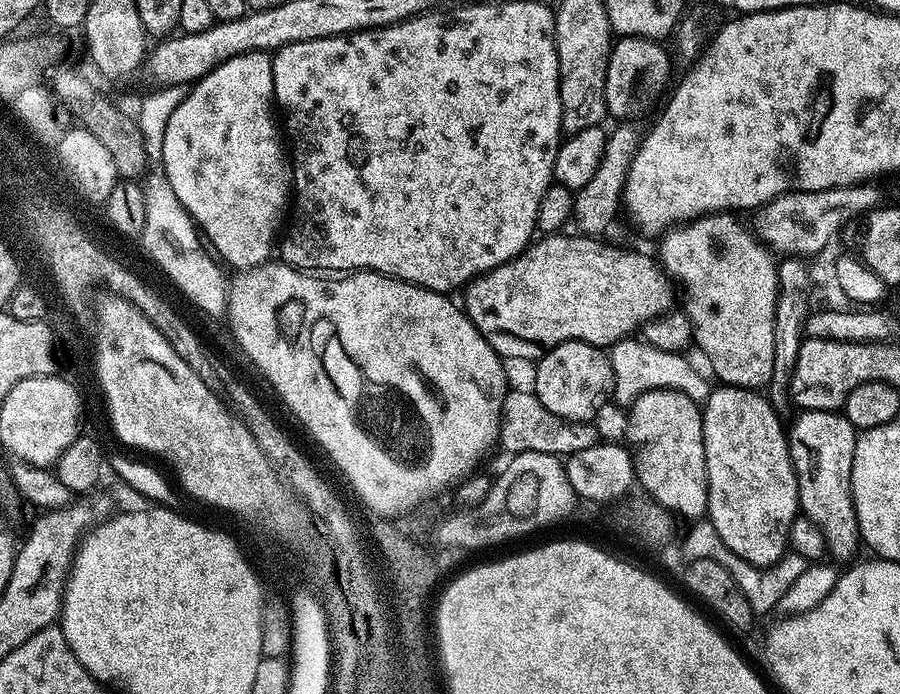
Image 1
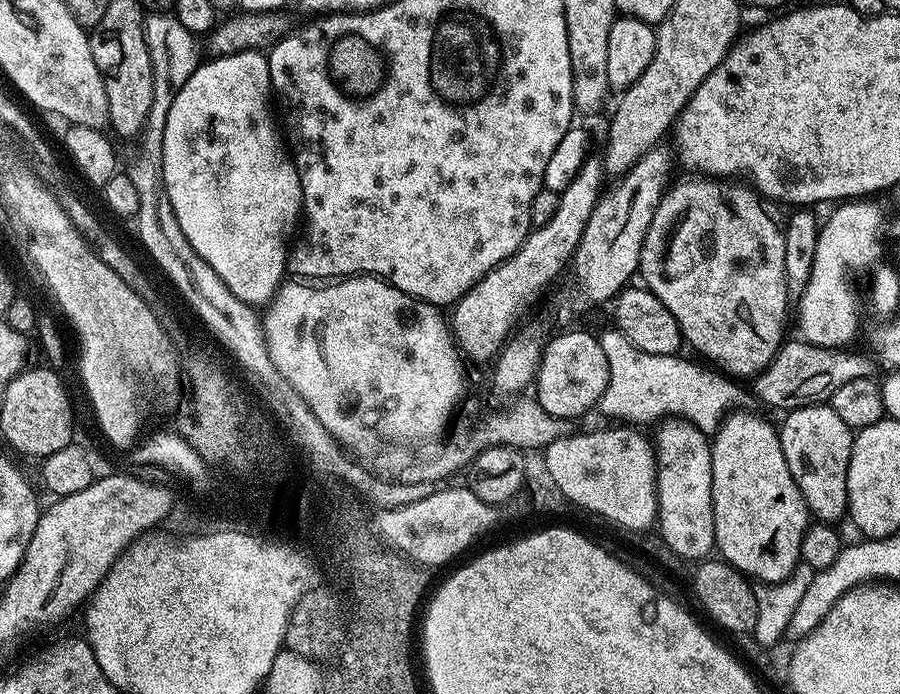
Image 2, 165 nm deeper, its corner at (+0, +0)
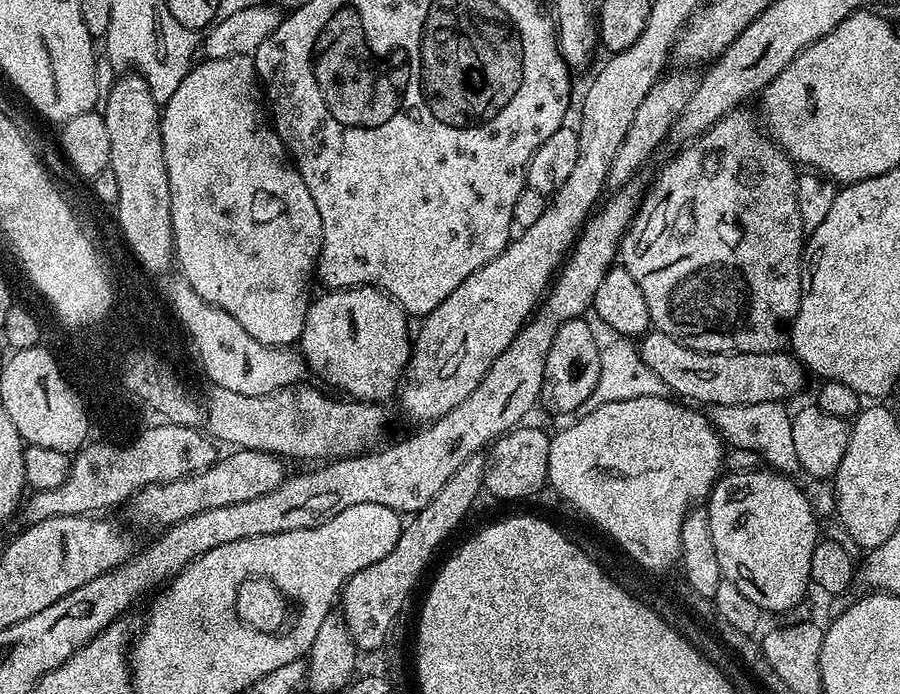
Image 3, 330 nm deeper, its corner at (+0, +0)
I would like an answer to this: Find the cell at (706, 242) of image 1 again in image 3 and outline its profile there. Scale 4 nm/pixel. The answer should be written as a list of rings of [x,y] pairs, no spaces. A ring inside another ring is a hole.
[[[737,110],[728,112],[714,126],[710,126],[710,130],[706,130],[697,140],[691,141],[679,149],[680,152],[664,169],[660,172],[660,177],[656,180],[656,185],[652,189],[643,193],[640,208],[636,211],[636,219],[633,220],[628,228],[628,233],[624,236],[624,241],[620,243],[620,251],[618,253],[619,263],[626,269],[630,270],[630,278],[634,278],[634,282],[638,282],[638,286],[642,289],[642,294],[646,297],[646,310],[650,310],[650,318],[654,325],[655,331],[670,334],[670,338],[680,341],[687,348],[693,348],[699,352],[778,352],[781,351],[789,343],[790,329],[794,318],[800,309],[800,298],[804,295],[804,280],[802,279],[802,257],[804,254],[804,246],[806,243],[806,233],[804,223],[798,214],[798,194],[796,193],[796,181],[798,179],[798,168],[793,161],[789,160],[788,155],[781,150],[779,144],[772,139],[771,135],[766,134],[763,127],[756,125],[756,120],[750,113],[745,110]]]

